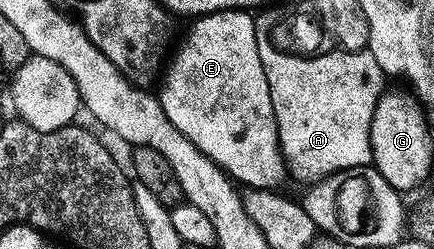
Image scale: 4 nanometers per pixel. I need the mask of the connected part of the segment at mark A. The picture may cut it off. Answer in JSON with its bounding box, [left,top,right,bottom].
[255,19,385,183]

